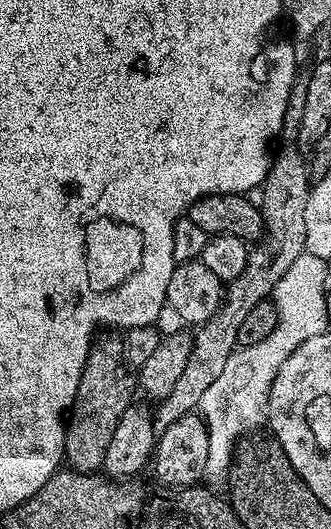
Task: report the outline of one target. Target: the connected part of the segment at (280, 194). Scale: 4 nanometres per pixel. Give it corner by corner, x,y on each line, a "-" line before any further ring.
296,82
291,91
291,97
289,98
289,107
285,110
283,131
281,133
282,139
291,140
291,144
285,145
276,156
274,153
273,159
270,161
267,169
267,176
263,179
261,185
261,193
263,192
261,211
263,214
265,235
248,251
247,265
245,266
245,270
241,270
240,277
231,280
226,285
222,304
219,309
216,310
214,316
194,333
193,350
189,354
189,362
185,362
185,370
177,378
177,383
173,385
173,390
170,394
163,400
158,401
157,407
154,409
153,427
156,433
165,431
169,426
173,426
173,422
177,422
177,418
192,415
192,413
198,409
205,390
209,390
209,386
213,386
213,381
221,375
221,370
225,370
225,362
229,362
229,358
235,353
238,342
238,331
241,322
248,317
249,310
252,310
253,306
257,306
258,303
268,299
268,297
274,293
277,282
281,282
281,278
285,278
285,270
289,270
289,266
293,266
293,262
297,262
297,258
301,258
301,254
307,247
307,243
305,242
305,206
309,202
313,176
309,171
308,157
303,157
306,156
304,149
300,148
298,143
295,143
299,138
301,118
304,111
305,83

